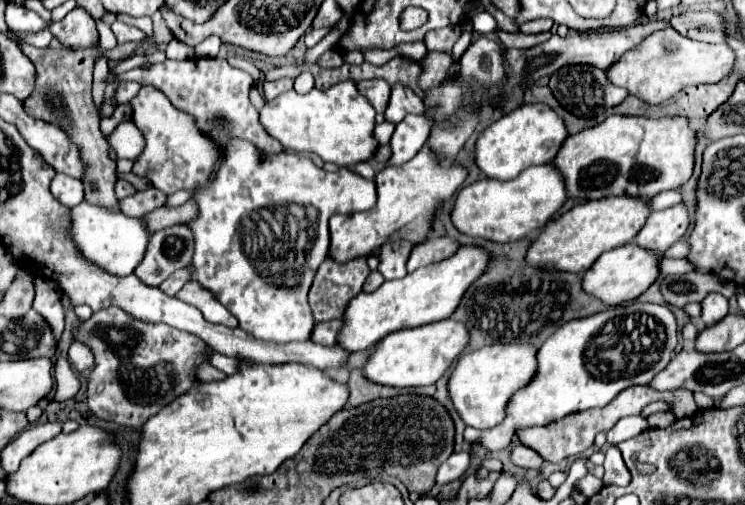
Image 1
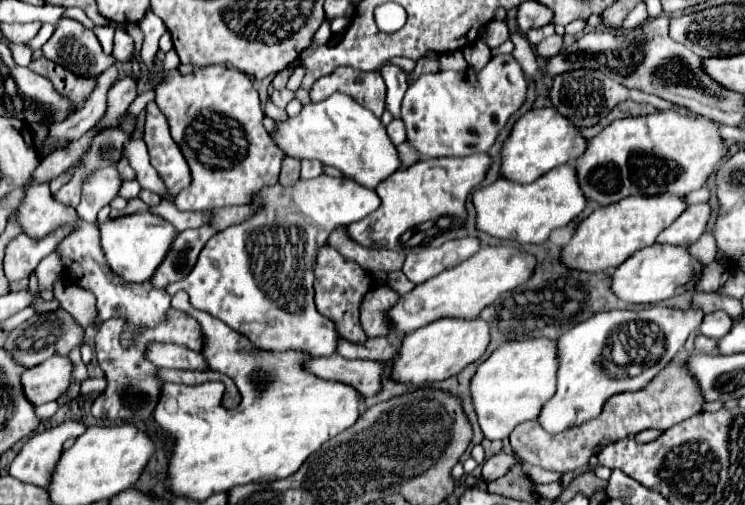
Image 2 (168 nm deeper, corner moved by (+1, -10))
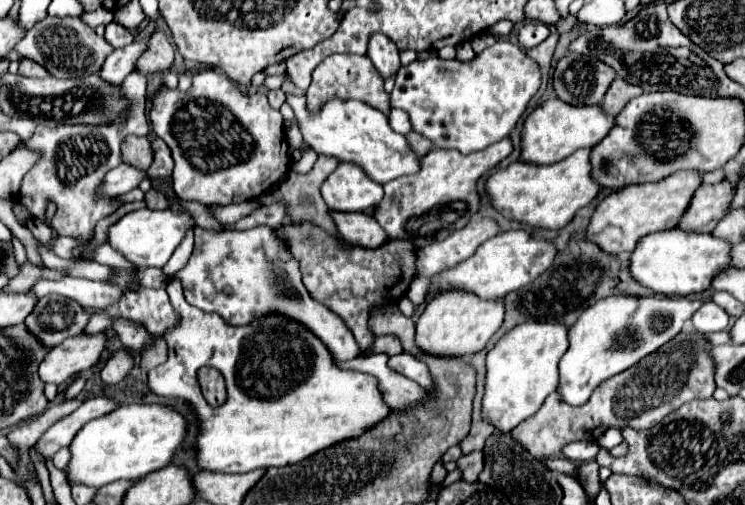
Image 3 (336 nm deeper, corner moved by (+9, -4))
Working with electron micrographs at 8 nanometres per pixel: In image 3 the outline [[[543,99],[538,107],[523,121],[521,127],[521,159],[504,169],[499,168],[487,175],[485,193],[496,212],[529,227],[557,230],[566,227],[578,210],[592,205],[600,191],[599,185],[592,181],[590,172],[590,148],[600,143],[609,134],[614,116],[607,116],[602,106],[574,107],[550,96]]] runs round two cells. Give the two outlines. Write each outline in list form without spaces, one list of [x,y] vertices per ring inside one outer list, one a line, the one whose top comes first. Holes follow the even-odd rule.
[[[550,96],[543,99],[538,107],[523,121],[521,127],[521,159],[533,165],[550,165],[565,159],[575,151],[592,148],[609,134],[614,123],[614,116],[607,116],[602,106],[574,107]]]
[[[590,148],[579,149],[550,165],[533,165],[518,160],[504,169],[489,173],[486,178],[485,193],[496,212],[539,229],[557,230],[566,227],[578,210],[592,205],[600,191],[599,185],[591,177]]]

